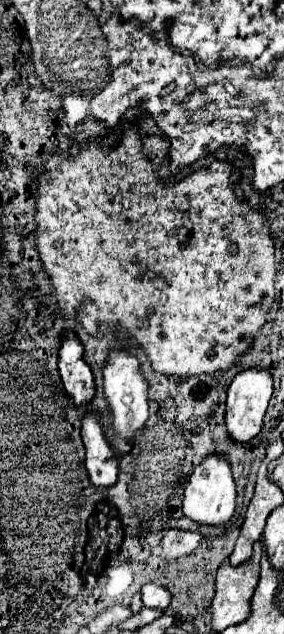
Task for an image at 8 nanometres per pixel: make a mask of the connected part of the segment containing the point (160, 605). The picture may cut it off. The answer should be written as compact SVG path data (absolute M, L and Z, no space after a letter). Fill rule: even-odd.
M146 584L142 586L142 604L146 608L158 608L158 610L166 610L170 604L170 592L162 586L156 584Z

